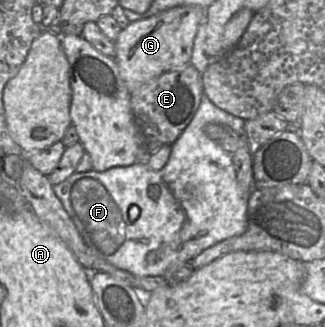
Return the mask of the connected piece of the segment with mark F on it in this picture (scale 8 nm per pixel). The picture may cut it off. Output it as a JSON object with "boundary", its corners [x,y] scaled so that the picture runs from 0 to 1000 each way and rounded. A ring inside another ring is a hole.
{"boundary":[[[625,284],[591,367],[545,428],[523,440],[526,471],[498,517],[468,520],[449,495],[422,495],[317,526],[228,529],[163,569],[169,596],[258,740],[298,783],[415,847],[502,847],[526,817],[582,801],[652,749],[757,706],[766,590],[754,590],[729,557],[714,474],[628,404],[643,376],[698,382],[754,419],[754,367],[671,330]]]}

